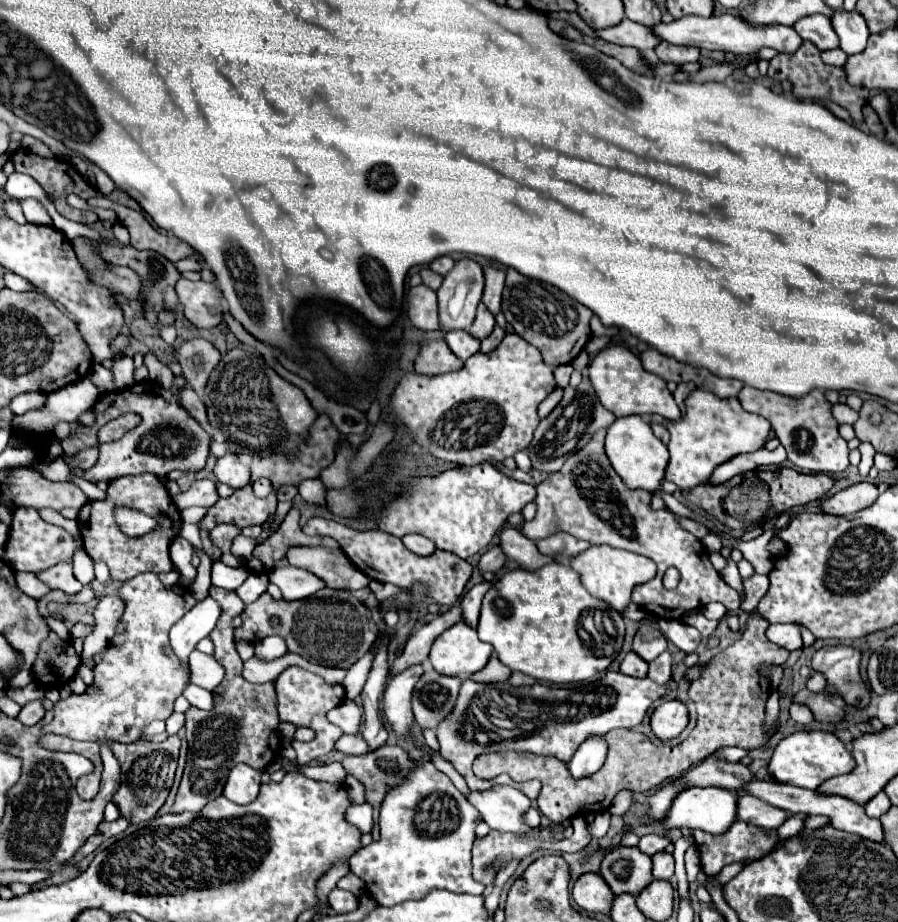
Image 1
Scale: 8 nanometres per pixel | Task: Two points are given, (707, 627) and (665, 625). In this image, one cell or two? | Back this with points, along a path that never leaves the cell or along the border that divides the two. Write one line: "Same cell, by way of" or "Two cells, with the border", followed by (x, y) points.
Two cells, with the border (681, 621), (694, 626), (702, 635), (702, 640)

